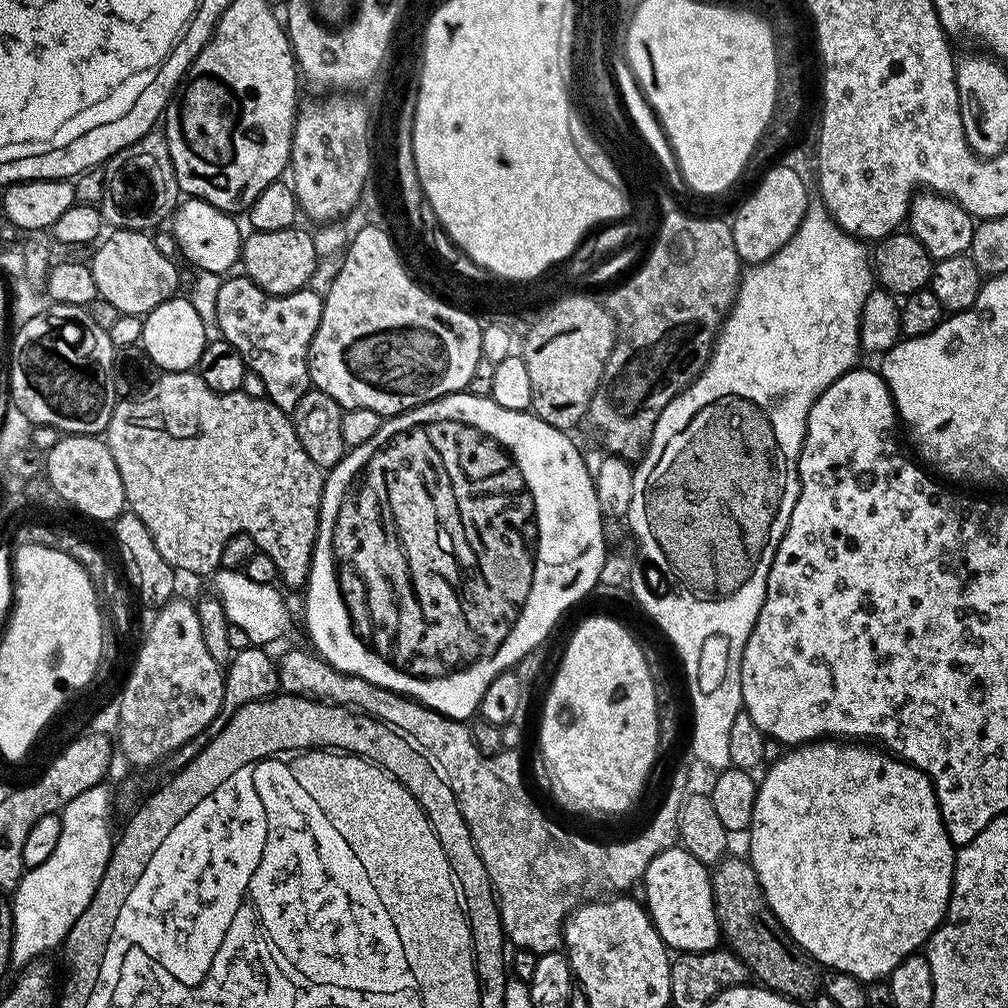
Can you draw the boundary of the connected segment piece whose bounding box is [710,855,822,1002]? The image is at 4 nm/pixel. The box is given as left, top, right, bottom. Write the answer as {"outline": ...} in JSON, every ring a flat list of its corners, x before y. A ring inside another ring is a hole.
{"outline":[[731,856,721,860,710,872,712,897,720,923,721,937,763,987,789,996,791,1000,807,1002,815,992,821,991,821,969,813,963,807,952,796,945,794,938,790,938,776,920,766,902,764,892,760,889,751,863,747,859,739,860,738,857]]}

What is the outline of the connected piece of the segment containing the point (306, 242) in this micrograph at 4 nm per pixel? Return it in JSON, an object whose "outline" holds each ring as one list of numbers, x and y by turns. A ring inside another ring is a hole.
{"outline":[[293,226,286,230,270,230,269,232,249,231,240,245,239,263,243,275,250,277,260,291,270,296,285,296,297,292,300,288,309,287,312,275,316,272,318,257,315,254,313,233,301,226]]}

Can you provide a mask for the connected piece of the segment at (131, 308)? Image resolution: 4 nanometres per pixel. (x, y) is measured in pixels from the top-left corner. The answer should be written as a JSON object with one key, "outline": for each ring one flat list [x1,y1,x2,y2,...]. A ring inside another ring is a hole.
{"outline":[[116,230,110,235,113,236,106,237,107,235,105,235,99,241,98,247,95,249,97,252,93,254,92,260,90,259,99,299,118,306,118,310,125,316,143,317,145,314,153,312,162,302,173,299,177,295,176,283,179,282,180,276,176,273,176,264,151,240,151,235,147,231]]}

